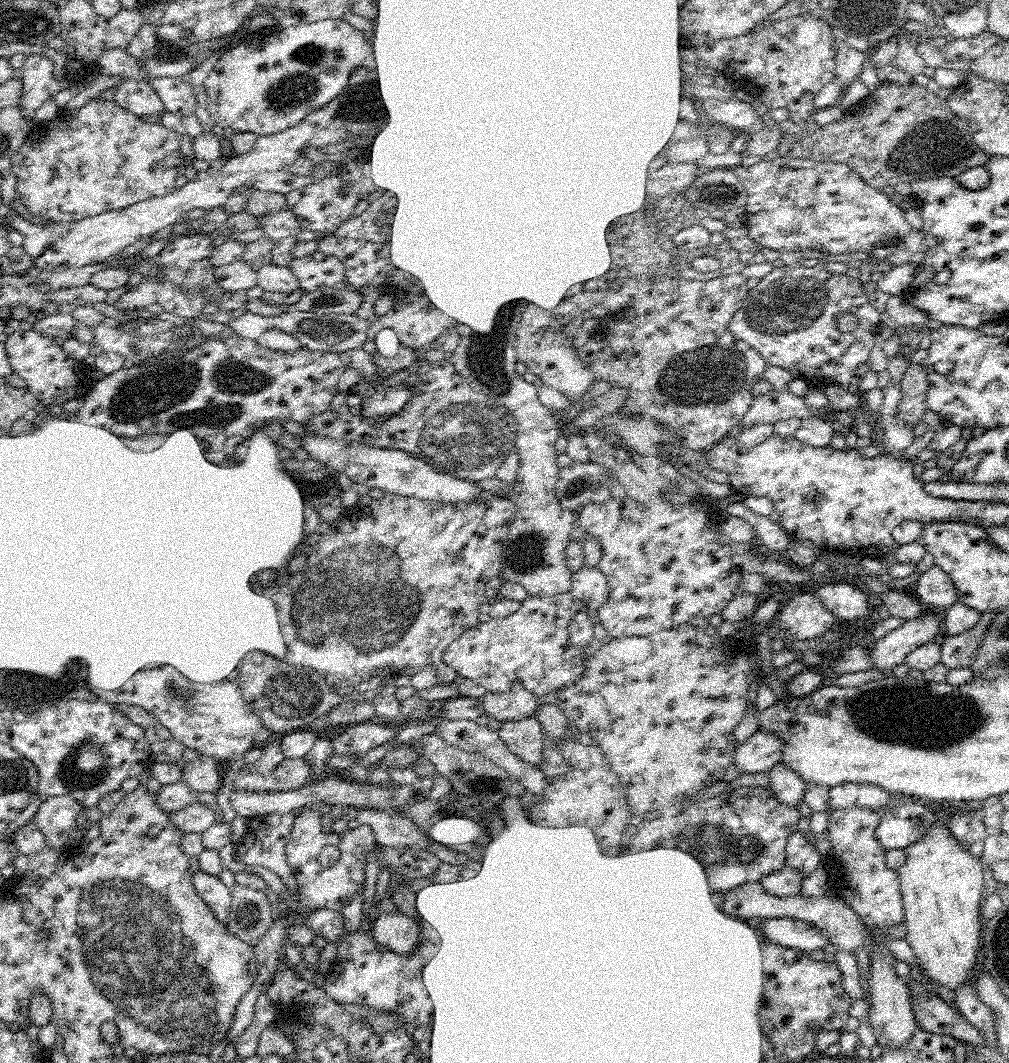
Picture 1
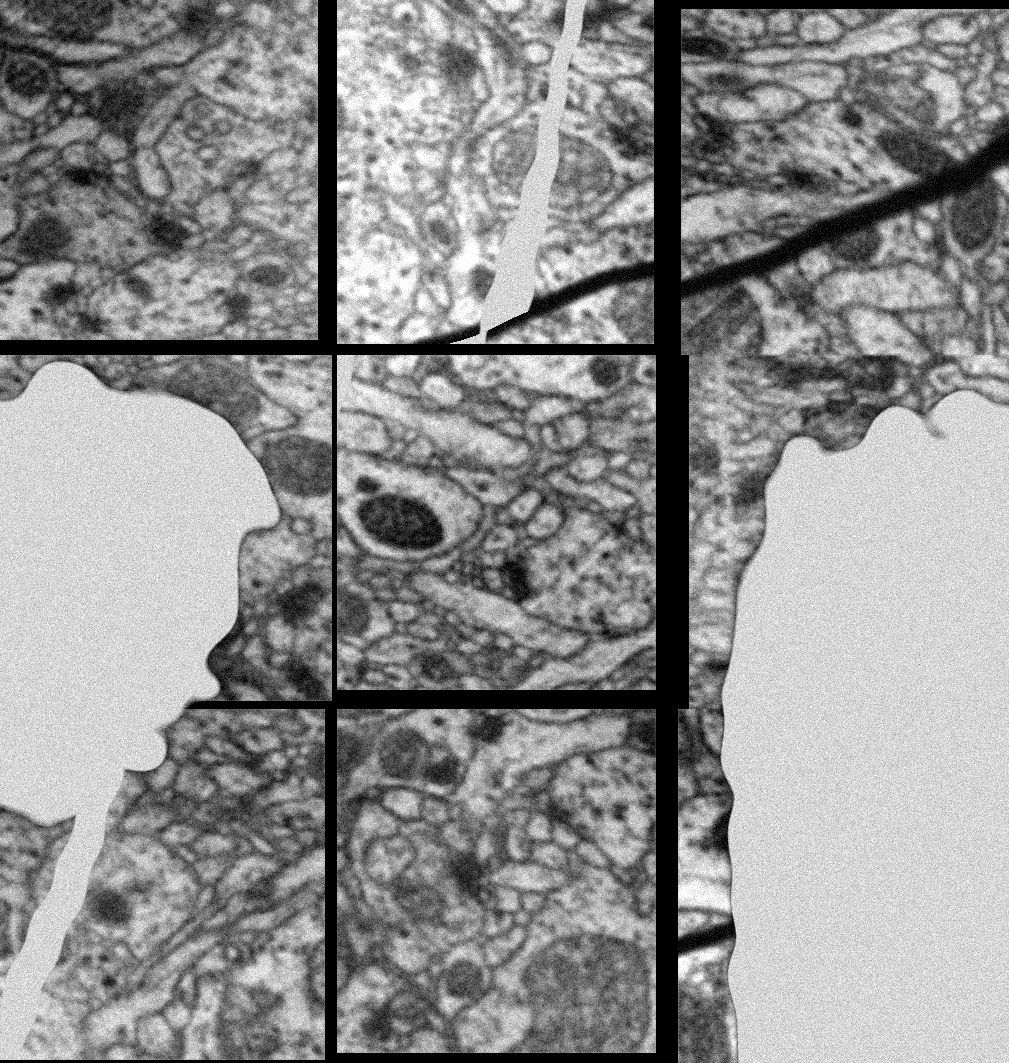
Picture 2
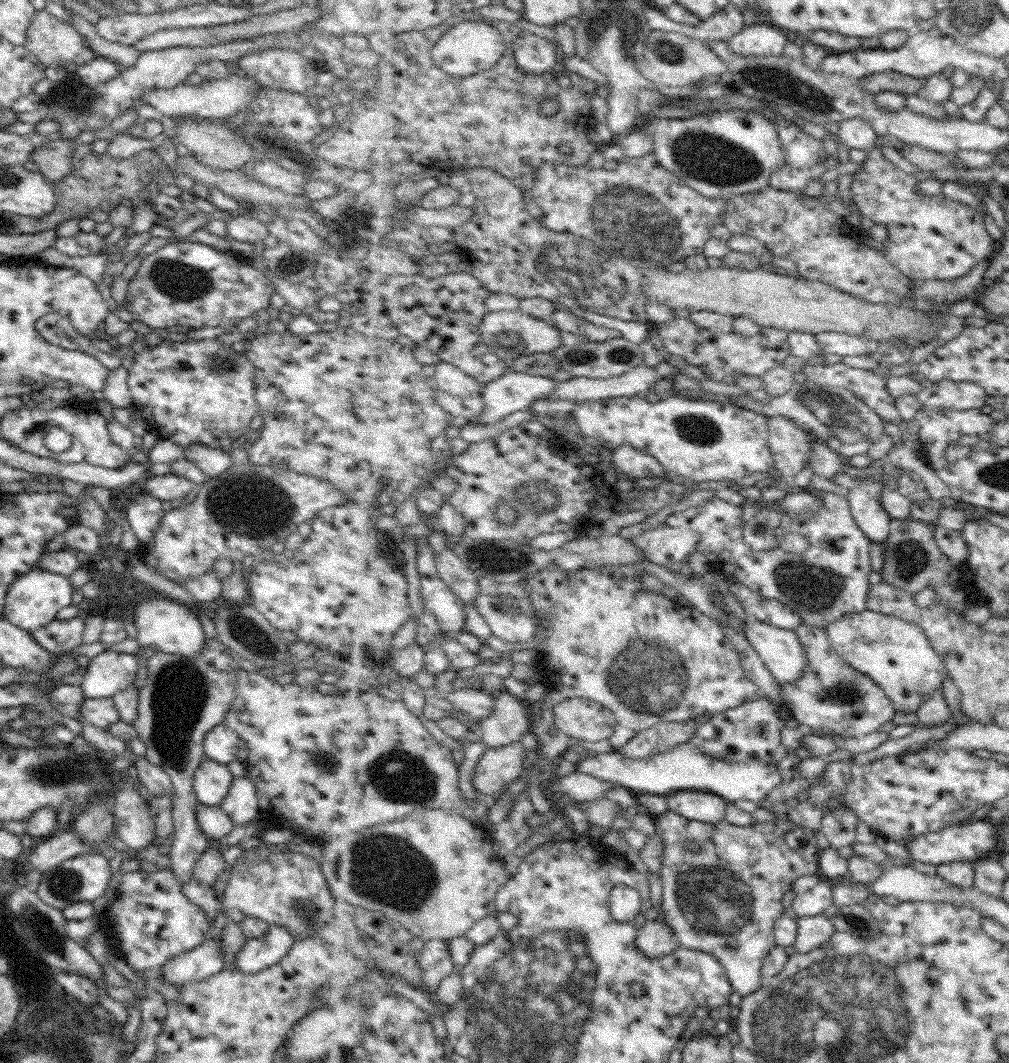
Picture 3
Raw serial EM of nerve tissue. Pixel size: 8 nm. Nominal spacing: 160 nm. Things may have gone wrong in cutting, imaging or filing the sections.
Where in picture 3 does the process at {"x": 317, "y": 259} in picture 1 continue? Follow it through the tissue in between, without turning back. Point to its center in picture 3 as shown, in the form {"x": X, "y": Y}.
{"x": 724, "y": 357}

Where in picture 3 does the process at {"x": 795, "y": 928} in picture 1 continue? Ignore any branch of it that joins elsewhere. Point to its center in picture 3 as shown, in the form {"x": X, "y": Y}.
{"x": 260, "y": 953}

